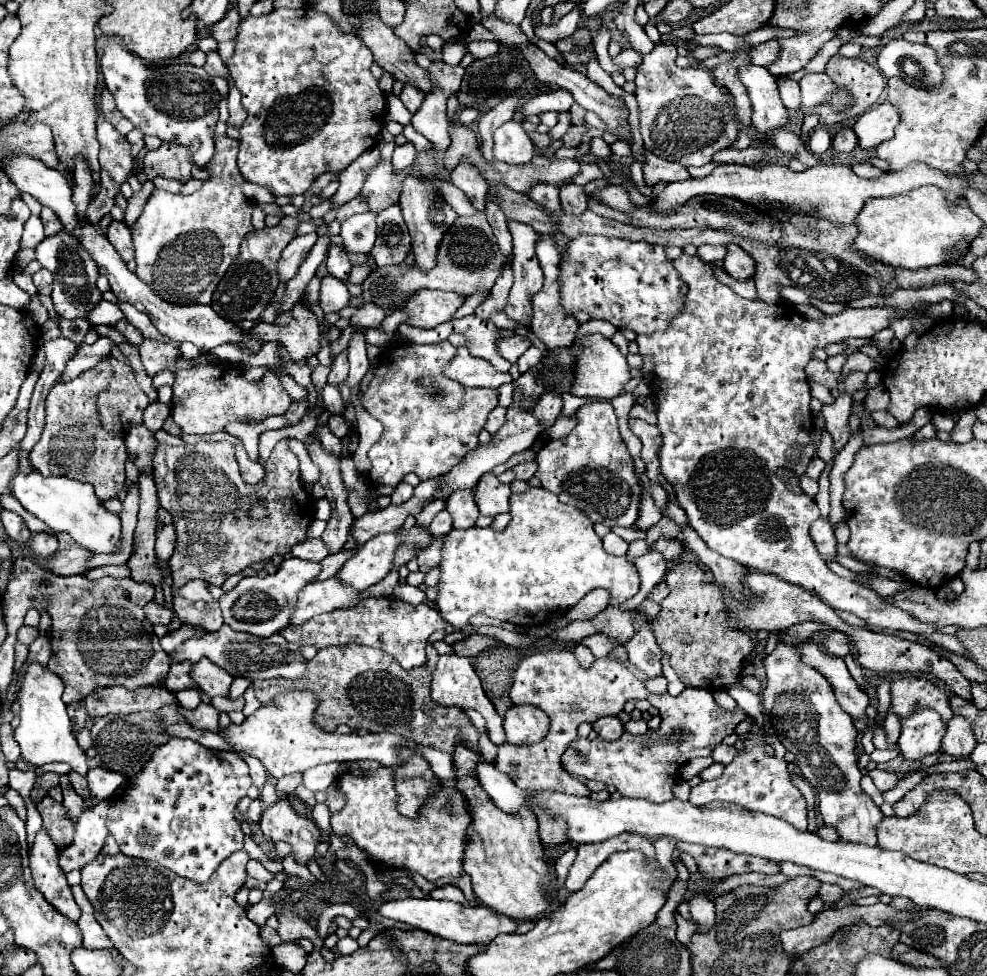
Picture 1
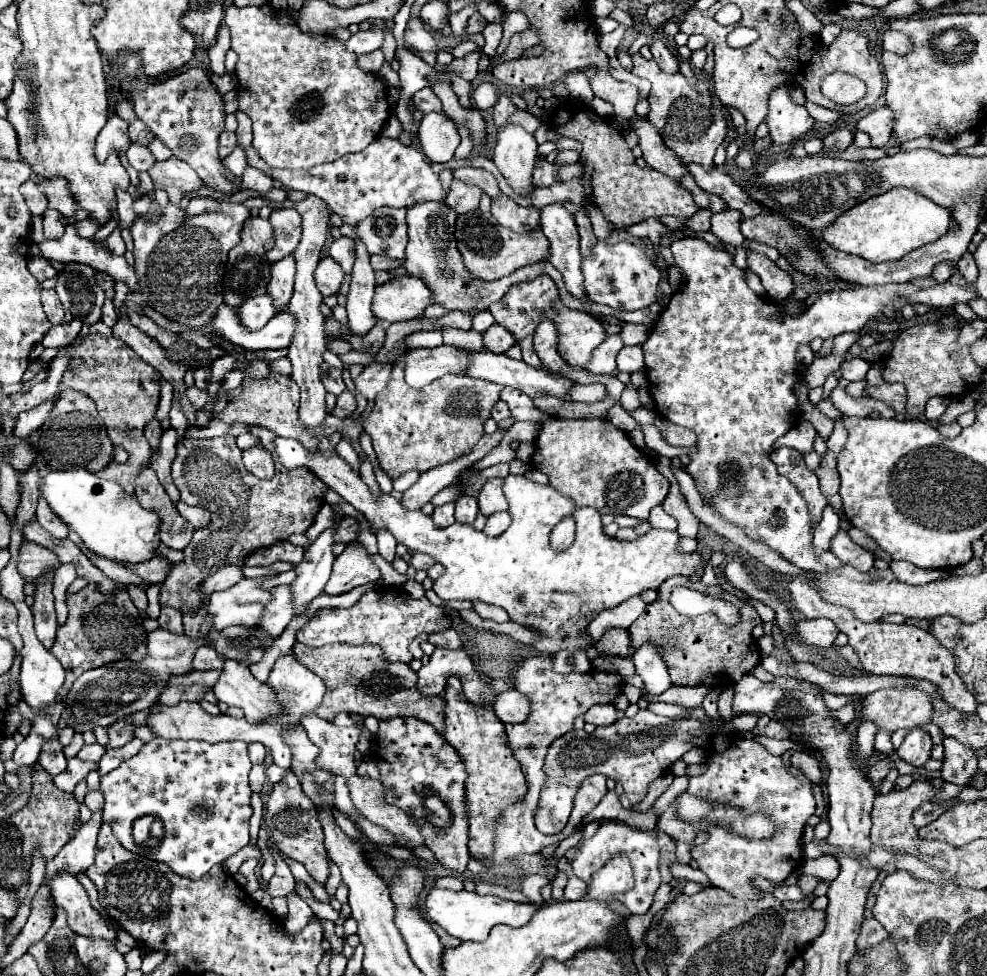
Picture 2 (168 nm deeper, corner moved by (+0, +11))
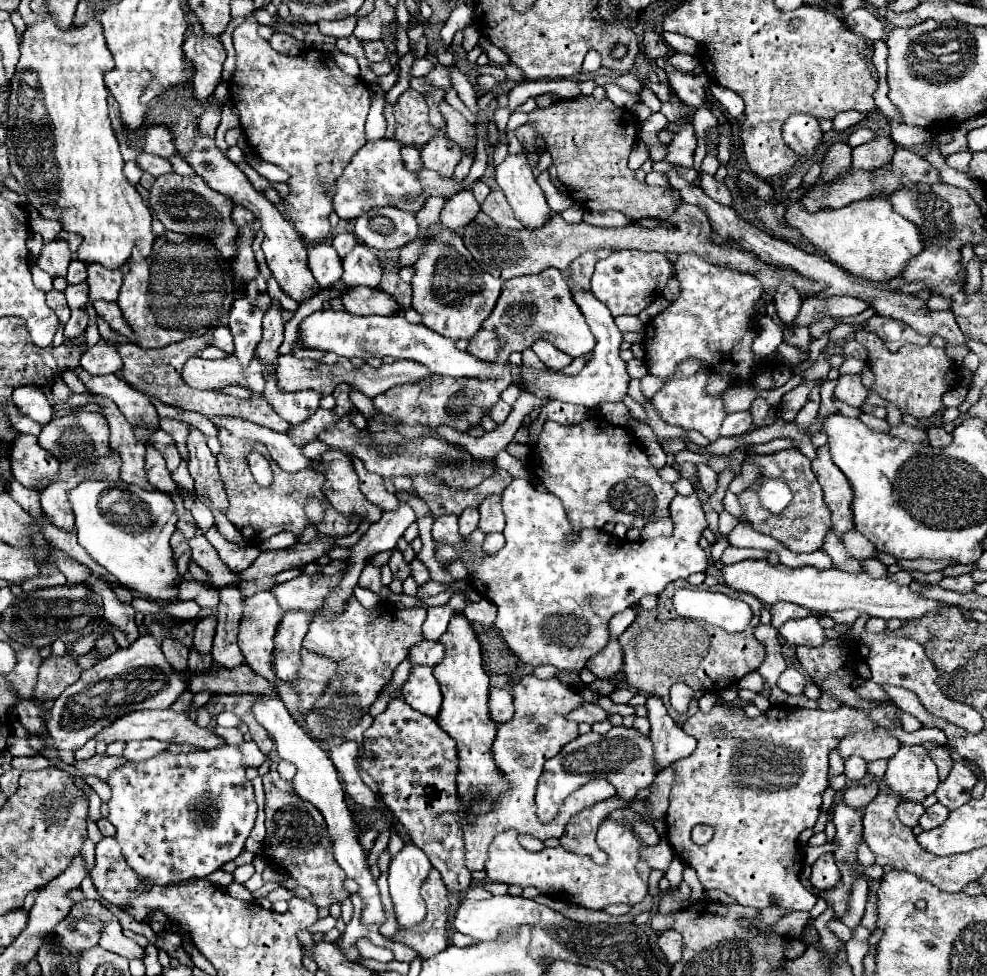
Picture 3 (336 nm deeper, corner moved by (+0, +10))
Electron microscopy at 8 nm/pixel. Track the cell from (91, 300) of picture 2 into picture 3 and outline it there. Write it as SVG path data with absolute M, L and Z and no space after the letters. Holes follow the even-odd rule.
M98 316L98 320L96 320L96 324L98 324L98 330L100 330L100 336L102 336L102 338L116 342L130 342L130 340L124 336L116 336L116 332L114 332L114 330L106 324L106 320L102 320L100 316Z

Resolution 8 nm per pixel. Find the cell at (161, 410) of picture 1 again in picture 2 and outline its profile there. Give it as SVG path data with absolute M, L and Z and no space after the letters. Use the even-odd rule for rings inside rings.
M158 419L150 421L150 423L148 423L148 427L146 427L146 431L144 431L144 435L146 435L148 443L150 443L152 453L158 453L158 449L160 449L160 437L162 437L162 427L160 427L160 421L158 421Z

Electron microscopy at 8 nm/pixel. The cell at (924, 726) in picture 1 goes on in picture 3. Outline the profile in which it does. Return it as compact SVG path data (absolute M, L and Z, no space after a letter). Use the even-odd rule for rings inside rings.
M906 746L888 760L888 770L884 782L902 798L912 802L922 802L928 794L936 792L940 780L936 764L932 762L924 746Z

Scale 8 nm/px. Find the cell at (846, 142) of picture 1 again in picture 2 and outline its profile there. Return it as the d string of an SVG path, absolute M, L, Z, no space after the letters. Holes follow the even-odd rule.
M848 129L832 131L832 133L824 139L824 147L826 147L826 149L844 151L848 145L852 145L852 131L848 131Z

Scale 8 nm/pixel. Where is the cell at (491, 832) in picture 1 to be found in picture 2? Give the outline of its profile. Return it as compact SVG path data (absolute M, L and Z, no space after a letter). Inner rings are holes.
M450 675L444 689L444 739L458 751L462 757L468 779L466 779L466 799L468 799L468 823L470 823L470 841L468 849L472 857L484 857L492 853L494 827L498 815L516 799L526 795L526 779L520 771L520 763L514 761L512 751L506 743L504 725L494 715L490 707L476 707L470 703L458 681L458 675Z

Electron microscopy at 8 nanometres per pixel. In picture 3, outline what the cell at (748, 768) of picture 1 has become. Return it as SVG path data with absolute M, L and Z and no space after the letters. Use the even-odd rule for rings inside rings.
M714 706L708 714L696 712L682 728L698 740L698 748L688 758L674 762L676 778L670 792L670 808L666 812L668 840L674 852L688 866L696 868L704 890L718 888L738 904L752 908L772 906L770 898L774 896L776 906L810 912L816 904L816 896L806 890L798 878L804 866L798 836L804 828L814 826L818 818L822 792L828 788L830 750L838 746L848 730L872 730L874 724L850 706L842 706L834 712L772 706L754 720L740 708ZM696 824L710 824L714 828L714 838L706 846L698 846L690 840L690 832Z

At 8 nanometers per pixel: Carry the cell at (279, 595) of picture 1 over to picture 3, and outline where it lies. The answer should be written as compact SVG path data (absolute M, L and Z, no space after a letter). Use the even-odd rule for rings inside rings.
M212 614L212 616L206 616L202 618L198 624L196 624L196 630L194 630L194 648L202 654L210 652L210 646L212 646L212 638L216 634L216 626L218 626L218 614Z

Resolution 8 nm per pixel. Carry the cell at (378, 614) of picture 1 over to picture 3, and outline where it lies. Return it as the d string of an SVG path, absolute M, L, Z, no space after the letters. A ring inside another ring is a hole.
M356 596L346 602L346 610L332 618L316 614L302 646L310 652L336 660L338 674L324 690L324 696L314 704L314 710L306 714L306 724L314 738L340 744L342 740L354 740L358 746L364 742L364 730L372 724L368 714L370 704L378 698L378 690L392 678L396 666L406 660L410 648L424 640L422 624L426 620L426 608L414 606L398 610L392 604L378 604L376 608L364 608Z

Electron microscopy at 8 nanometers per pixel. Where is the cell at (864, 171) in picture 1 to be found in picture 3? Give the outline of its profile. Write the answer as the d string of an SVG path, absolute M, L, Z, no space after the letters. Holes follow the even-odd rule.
M860 128L860 130L852 132L850 138L848 138L848 146L856 148L856 146L860 146L860 144L866 144L866 140L870 140L872 134L874 134L874 132L872 132L870 128Z

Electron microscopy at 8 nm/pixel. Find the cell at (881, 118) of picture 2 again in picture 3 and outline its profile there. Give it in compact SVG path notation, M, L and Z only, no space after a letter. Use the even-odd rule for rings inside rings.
M876 134L870 142L852 150L852 166L854 168L878 168L888 164L894 154L894 142L890 136Z

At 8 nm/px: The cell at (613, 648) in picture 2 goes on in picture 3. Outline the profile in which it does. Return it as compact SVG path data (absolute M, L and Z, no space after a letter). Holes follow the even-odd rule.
M612 638L606 648L602 648L596 656L592 656L588 662L586 662L586 668L596 674L596 678L610 678L614 674L620 672L622 668L622 662L624 662L624 652L622 652L622 646L616 638Z

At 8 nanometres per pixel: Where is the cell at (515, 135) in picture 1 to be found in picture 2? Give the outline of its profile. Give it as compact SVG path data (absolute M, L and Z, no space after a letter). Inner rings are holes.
M508 125L498 133L492 161L504 175L516 195L528 195L532 187L532 169L538 155L538 143L532 133L520 125Z

